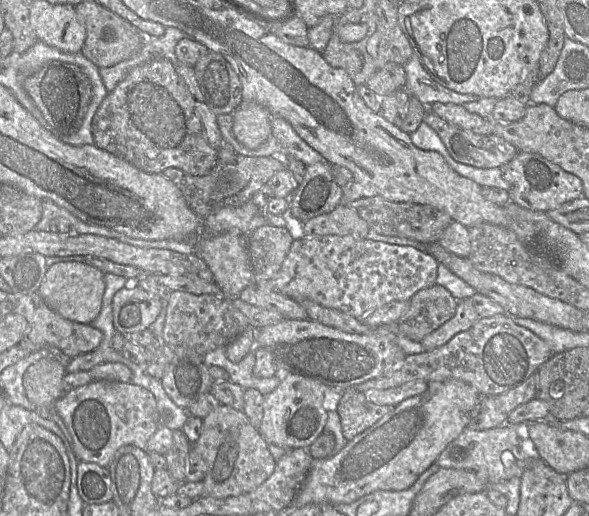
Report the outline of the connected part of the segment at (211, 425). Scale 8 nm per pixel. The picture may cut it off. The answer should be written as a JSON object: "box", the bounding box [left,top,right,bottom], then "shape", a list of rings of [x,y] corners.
{"box":[192,404,276,499],"shape":[[[220,404],[202,420],[202,432],[192,446],[193,450],[202,457],[207,465],[206,476],[203,480],[204,489],[202,496],[222,499],[248,494],[272,475],[276,461],[270,452],[270,445],[258,430],[251,425],[243,411]]]}

